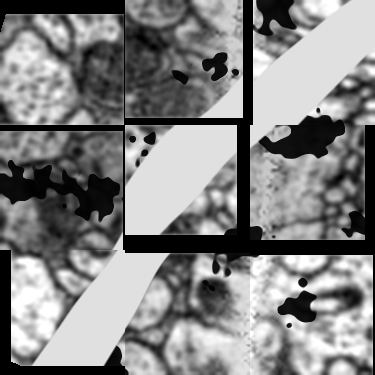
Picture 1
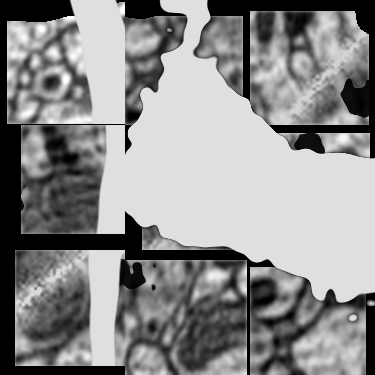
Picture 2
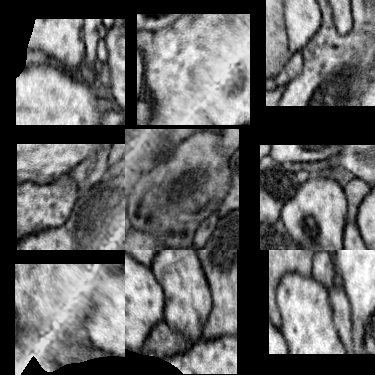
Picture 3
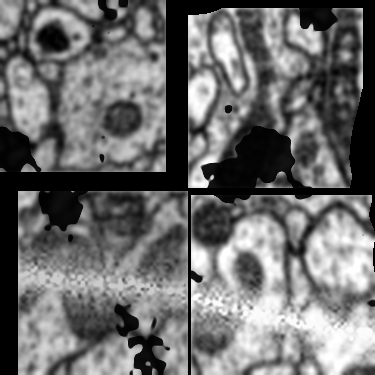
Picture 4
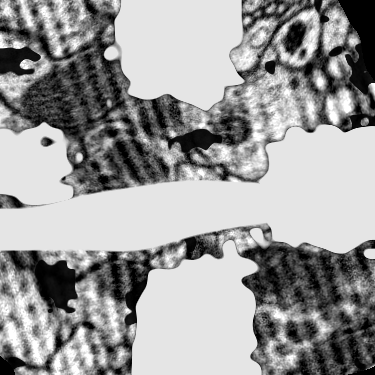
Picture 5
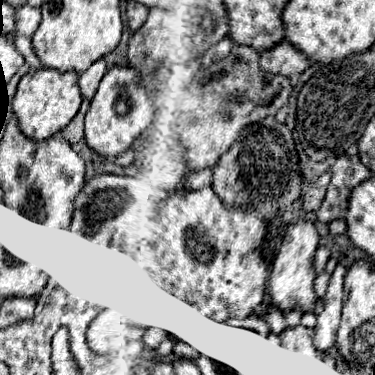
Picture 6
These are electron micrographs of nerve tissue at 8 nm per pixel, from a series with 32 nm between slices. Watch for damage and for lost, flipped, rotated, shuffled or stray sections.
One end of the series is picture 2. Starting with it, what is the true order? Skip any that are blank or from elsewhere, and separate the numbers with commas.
2, 1, 6, 3, 4, 5

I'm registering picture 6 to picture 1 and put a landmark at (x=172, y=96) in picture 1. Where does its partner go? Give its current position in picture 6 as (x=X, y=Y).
(x=281, y=163)

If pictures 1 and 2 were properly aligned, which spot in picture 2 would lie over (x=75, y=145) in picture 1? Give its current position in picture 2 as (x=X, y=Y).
(x=146, y=332)

